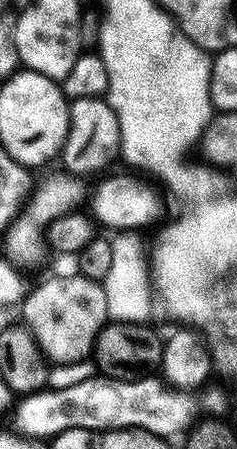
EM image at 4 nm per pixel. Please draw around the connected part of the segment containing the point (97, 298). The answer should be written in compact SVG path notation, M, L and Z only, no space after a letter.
M80 275L73 277L49 277L41 281L37 286L26 292L24 301L20 302L20 320L35 339L35 343L41 349L46 362L56 365L67 365L76 361L84 361L93 352L93 344L99 335L99 331L110 320L107 311L107 295L105 286L100 281L92 281Z

